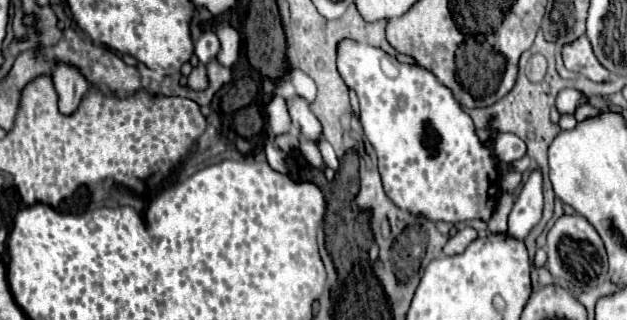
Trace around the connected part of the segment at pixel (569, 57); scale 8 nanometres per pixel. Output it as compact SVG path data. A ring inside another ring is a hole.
M583 35L575 43L563 47L563 61L569 71L577 71L595 83L607 83L611 73L597 61L589 39Z

